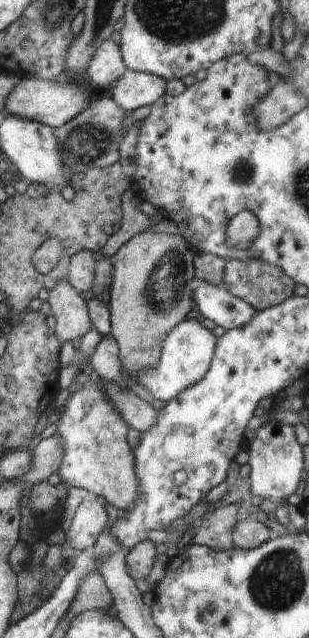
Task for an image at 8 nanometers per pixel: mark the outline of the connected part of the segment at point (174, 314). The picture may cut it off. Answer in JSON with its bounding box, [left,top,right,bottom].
[111,229,195,376]

